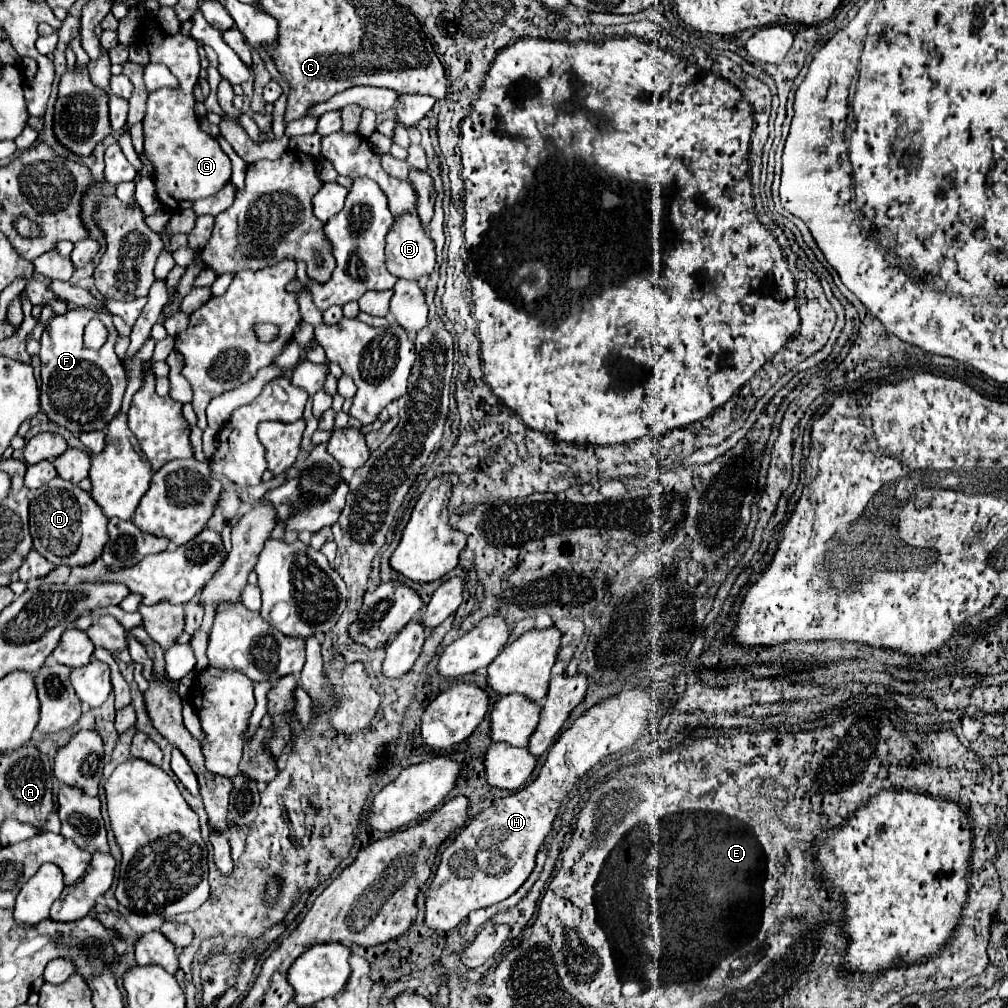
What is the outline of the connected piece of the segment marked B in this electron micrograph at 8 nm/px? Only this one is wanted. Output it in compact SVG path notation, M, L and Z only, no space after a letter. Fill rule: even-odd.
M417 212L397 216L387 236L387 268L407 280L429 276L435 268L435 242L423 228Z

